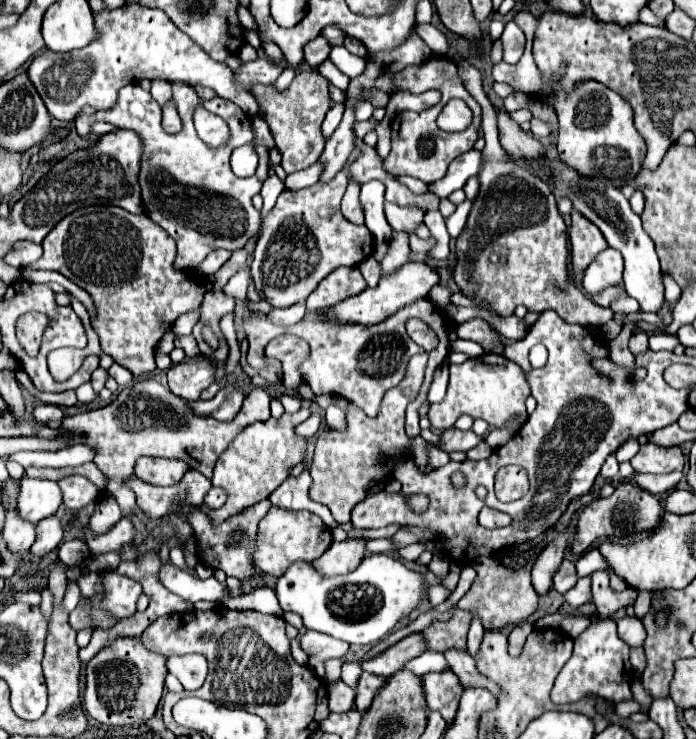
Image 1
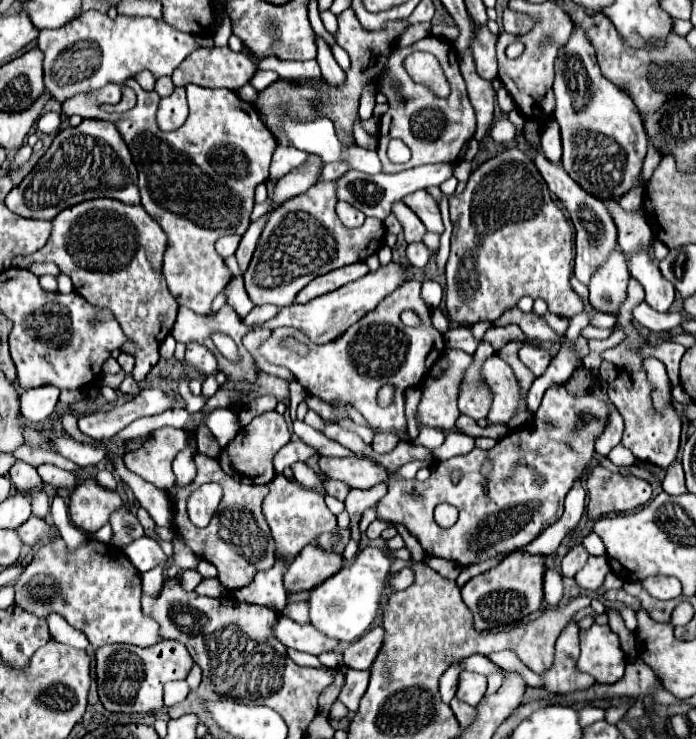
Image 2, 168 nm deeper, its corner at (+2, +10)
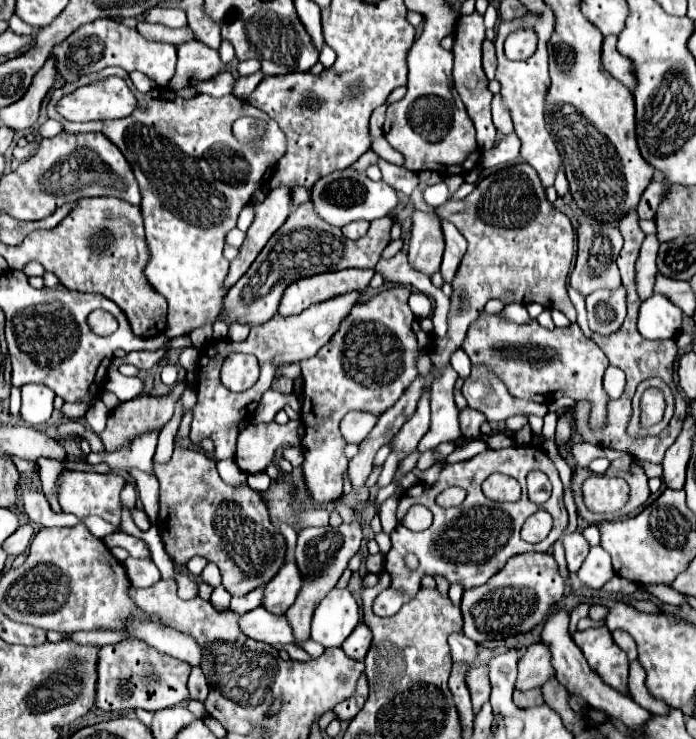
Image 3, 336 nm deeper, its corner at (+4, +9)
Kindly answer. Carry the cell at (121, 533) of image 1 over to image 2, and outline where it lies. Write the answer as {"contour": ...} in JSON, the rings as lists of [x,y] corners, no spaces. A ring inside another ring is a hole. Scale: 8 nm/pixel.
{"contour":[[[95,478],[81,480],[69,496],[69,516],[75,526],[97,532],[109,522],[113,510],[123,506],[121,496],[115,490],[107,490],[97,484]]]}

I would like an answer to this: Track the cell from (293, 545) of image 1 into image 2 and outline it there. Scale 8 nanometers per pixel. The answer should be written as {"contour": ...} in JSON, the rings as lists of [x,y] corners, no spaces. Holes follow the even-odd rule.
{"contour":[[[283,474],[275,476],[267,486],[269,486],[269,494],[263,500],[263,512],[269,522],[273,540],[277,544],[277,556],[283,556],[287,564],[301,552],[303,546],[311,544],[315,536],[337,528],[335,516],[325,506],[321,492],[313,488],[303,488],[299,482],[287,480]]]}

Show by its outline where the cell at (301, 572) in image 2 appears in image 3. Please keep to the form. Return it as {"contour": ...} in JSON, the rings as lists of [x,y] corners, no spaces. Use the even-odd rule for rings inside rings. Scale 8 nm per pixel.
{"contour":[[[295,561],[285,563],[279,573],[267,583],[263,607],[275,615],[283,615],[301,591],[301,573]]]}

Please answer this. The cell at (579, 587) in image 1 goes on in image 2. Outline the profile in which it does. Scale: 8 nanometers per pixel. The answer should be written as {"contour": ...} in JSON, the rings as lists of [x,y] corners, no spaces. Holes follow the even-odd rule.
{"contour":[[[589,556],[587,564],[575,574],[575,580],[581,588],[597,592],[603,586],[605,576],[609,574],[609,562],[605,556]]]}

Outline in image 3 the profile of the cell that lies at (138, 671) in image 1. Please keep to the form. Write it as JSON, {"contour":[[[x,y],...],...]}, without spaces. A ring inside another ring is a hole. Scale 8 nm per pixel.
{"contour":[[[119,641],[115,645],[101,647],[97,671],[97,707],[103,711],[159,711],[189,699],[187,677],[191,673],[191,665],[169,655],[159,655],[145,643]]]}

